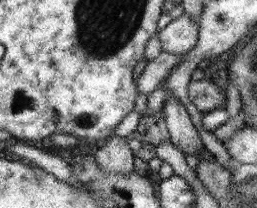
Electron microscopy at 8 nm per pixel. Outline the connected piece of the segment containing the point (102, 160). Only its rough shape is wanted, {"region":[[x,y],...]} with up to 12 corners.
{"region":[[112,134],[95,158],[104,173],[133,172],[126,137]]}

